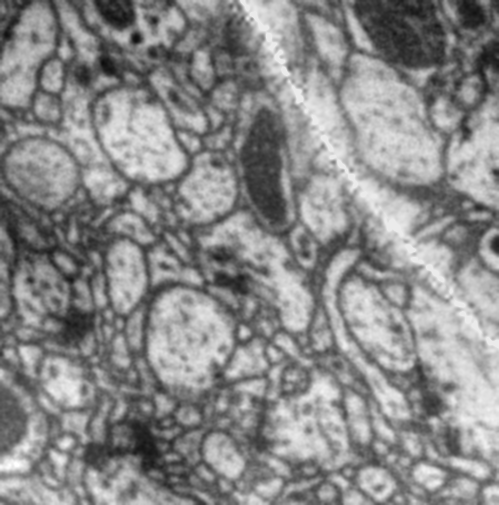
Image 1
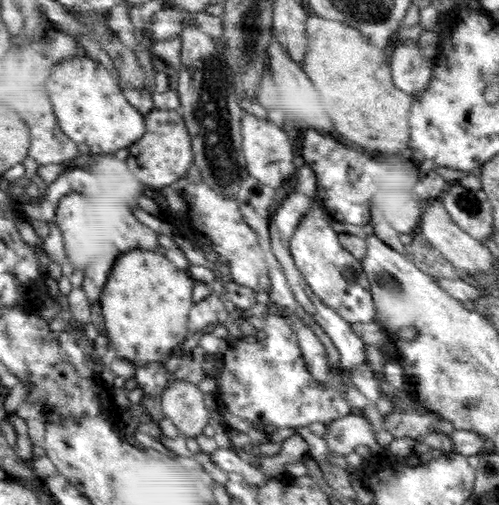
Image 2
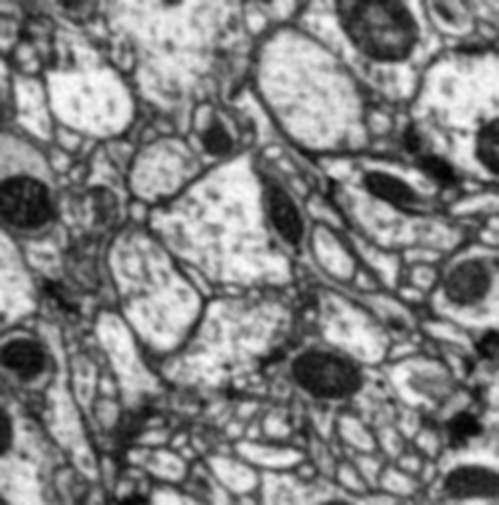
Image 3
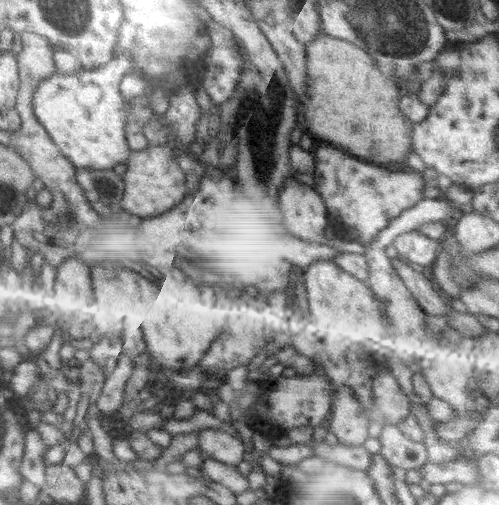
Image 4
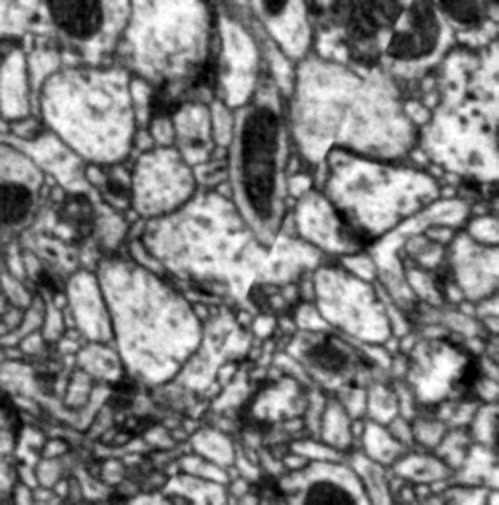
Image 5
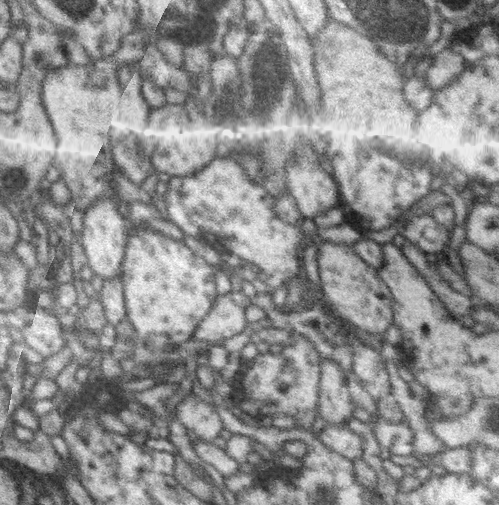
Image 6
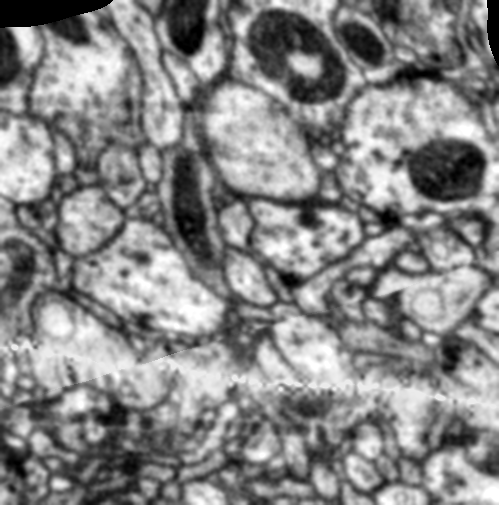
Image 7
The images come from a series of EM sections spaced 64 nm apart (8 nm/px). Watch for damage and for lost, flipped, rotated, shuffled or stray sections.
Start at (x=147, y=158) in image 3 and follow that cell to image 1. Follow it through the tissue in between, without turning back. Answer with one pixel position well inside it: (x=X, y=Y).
(x=210, y=191)

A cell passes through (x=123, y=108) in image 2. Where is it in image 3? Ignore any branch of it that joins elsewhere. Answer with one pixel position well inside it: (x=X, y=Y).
(x=86, y=93)

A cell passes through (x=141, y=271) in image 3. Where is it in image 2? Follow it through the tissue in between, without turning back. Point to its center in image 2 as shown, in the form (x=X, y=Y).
(x=146, y=304)

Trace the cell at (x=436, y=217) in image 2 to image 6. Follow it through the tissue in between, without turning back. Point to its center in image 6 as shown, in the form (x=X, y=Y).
(x=498, y=284)

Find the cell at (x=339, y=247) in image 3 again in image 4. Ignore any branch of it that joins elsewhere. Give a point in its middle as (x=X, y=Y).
(x=304, y=212)

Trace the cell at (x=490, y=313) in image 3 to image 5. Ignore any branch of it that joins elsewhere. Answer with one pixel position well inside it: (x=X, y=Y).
(x=480, y=272)

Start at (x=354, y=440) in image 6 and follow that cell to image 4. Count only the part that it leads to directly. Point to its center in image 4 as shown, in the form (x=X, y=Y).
(x=355, y=457)

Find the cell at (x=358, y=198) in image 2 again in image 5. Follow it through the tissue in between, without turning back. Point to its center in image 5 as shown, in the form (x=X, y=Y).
(x=371, y=197)

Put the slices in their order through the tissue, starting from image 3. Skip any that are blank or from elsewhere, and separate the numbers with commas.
3, 7, 5, 4, 6, 1, 2

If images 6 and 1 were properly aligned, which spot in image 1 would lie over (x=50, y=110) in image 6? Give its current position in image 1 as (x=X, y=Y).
(x=95, y=125)

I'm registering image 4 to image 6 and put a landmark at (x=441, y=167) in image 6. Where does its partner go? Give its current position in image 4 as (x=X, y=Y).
(x=428, y=179)

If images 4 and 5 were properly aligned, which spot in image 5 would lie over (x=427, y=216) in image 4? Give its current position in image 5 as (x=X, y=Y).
(x=436, y=218)

